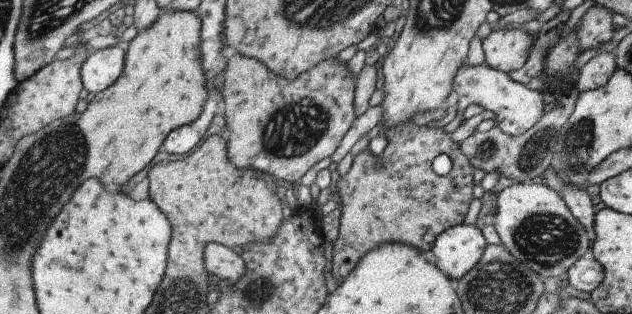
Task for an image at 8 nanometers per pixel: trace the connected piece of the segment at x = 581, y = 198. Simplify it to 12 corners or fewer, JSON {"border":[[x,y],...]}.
{"border":[[551,168],[545,185],[560,195],[582,225],[590,250],[595,237],[588,190],[564,184]]}

